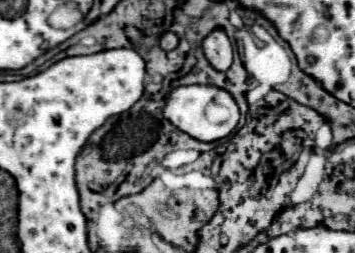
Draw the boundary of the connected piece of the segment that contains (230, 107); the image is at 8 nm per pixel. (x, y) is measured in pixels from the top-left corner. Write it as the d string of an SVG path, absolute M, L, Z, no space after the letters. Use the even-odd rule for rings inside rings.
M187 85L187 87L177 87L173 89L173 93L169 93L167 103L165 103L165 117L169 117L169 121L173 125L177 125L183 133L191 135L193 139L199 141L217 141L227 137L239 123L239 107L235 103L235 99L231 97L229 91L225 89L217 89L215 85ZM209 107L221 107L221 117L219 121L215 121L213 115L209 115Z

